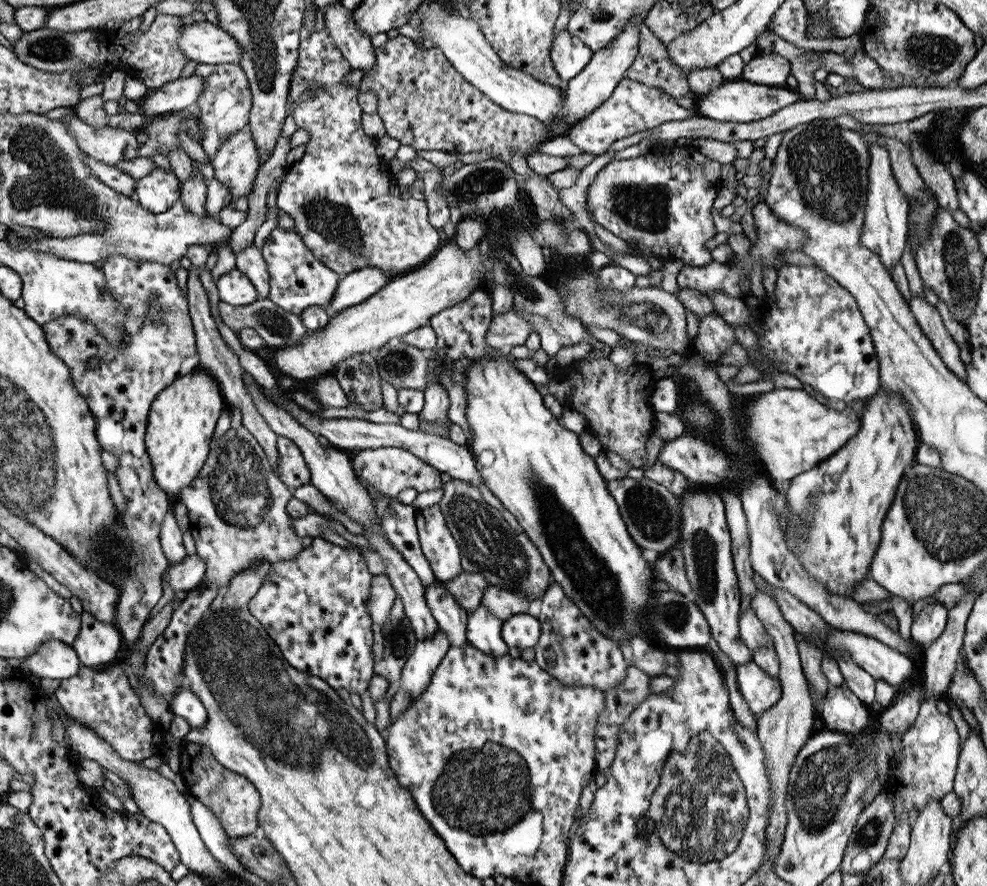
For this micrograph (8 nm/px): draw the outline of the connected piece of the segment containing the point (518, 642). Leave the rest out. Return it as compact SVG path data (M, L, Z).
M528 613L515 614L503 622L501 633L508 646L534 647L540 638L540 621Z

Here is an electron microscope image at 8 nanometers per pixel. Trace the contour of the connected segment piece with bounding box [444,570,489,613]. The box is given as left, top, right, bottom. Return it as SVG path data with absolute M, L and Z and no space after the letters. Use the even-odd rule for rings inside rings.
M464 570L461 571L460 576L444 581L444 587L452 591L458 604L462 605L462 608L466 609L468 613L472 613L478 607L486 592L486 586L489 586L486 577Z

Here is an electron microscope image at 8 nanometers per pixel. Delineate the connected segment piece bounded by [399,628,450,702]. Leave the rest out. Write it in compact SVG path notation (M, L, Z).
M438 628L438 631L426 639L418 641L414 652L406 661L401 670L400 688L410 693L411 702L420 699L424 689L430 684L432 673L436 670L443 655L450 648L450 639L446 633Z

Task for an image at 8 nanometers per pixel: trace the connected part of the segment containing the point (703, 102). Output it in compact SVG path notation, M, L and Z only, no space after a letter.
M739 78L724 80L723 84L710 90L705 96L695 100L695 114L712 120L747 123L772 116L774 112L794 104L794 102L808 100L797 90L783 86L764 86L762 84L751 84Z

